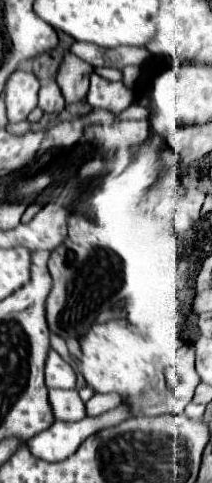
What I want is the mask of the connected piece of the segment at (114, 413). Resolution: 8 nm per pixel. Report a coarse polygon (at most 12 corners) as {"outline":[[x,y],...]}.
{"outline":[[127,403],[99,417],[55,421],[31,439],[43,461],[63,461],[89,435],[133,417]]}

